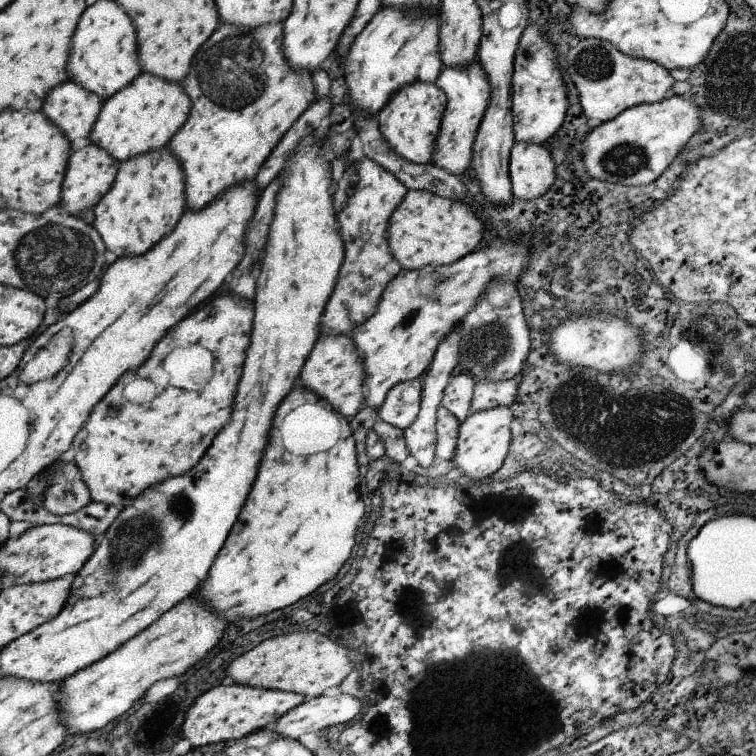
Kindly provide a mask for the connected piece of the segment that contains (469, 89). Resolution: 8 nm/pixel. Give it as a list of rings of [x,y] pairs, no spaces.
[[[473,60],[467,68],[449,68],[443,66],[441,76],[437,76],[435,86],[439,86],[449,98],[449,108],[445,108],[445,118],[441,120],[441,136],[437,140],[437,150],[433,156],[433,166],[443,168],[453,176],[461,176],[473,164],[473,148],[477,142],[477,132],[489,110],[489,100],[493,92],[489,88],[489,80],[483,74],[479,60]]]

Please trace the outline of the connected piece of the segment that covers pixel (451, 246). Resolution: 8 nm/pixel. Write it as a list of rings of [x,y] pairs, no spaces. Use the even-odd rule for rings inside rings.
[[[409,190],[393,218],[389,220],[389,250],[401,270],[421,270],[429,266],[449,266],[451,262],[469,256],[479,246],[483,232],[481,220],[473,214],[467,202],[435,196],[427,190]]]

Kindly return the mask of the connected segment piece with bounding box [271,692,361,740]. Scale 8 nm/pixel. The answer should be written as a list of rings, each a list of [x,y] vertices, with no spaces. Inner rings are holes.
[[[327,692],[301,704],[301,708],[293,708],[293,712],[281,716],[281,720],[275,720],[271,730],[283,738],[301,740],[323,728],[329,730],[331,726],[349,722],[359,710],[359,700],[341,692]]]

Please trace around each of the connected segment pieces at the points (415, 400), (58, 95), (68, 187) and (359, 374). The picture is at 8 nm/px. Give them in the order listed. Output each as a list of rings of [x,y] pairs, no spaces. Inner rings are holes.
[[[417,378],[397,384],[397,388],[387,394],[383,408],[377,410],[379,420],[403,432],[413,424],[413,420],[417,420],[421,412],[421,396],[423,384],[419,384]]]
[[[65,82],[49,92],[41,110],[73,142],[75,138],[89,138],[93,134],[93,124],[97,124],[97,116],[103,112],[103,100],[79,84]]]
[[[87,144],[69,156],[69,168],[65,172],[65,182],[61,188],[61,208],[65,208],[67,214],[79,216],[83,210],[91,210],[101,202],[101,196],[113,188],[113,182],[117,180],[119,162],[113,160],[105,150],[97,148],[95,144]]]
[[[325,336],[317,340],[317,348],[313,348],[313,356],[305,360],[305,372],[301,372],[301,382],[313,394],[351,420],[365,404],[365,366],[355,352],[355,344],[349,336]]]

